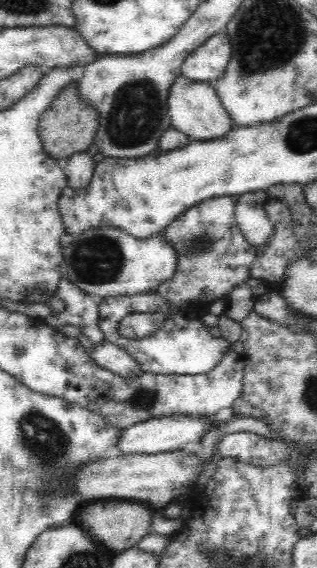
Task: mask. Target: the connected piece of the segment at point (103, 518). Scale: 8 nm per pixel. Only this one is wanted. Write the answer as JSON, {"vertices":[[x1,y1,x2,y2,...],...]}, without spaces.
{"vertices":[[108,499,103,503,89,505,79,513,79,521,85,529,84,532,92,539,101,541,105,547,118,552,135,547,138,541,148,534,147,532,152,525,152,518,153,515,147,506,143,507,141,504,127,503,118,499]]}

